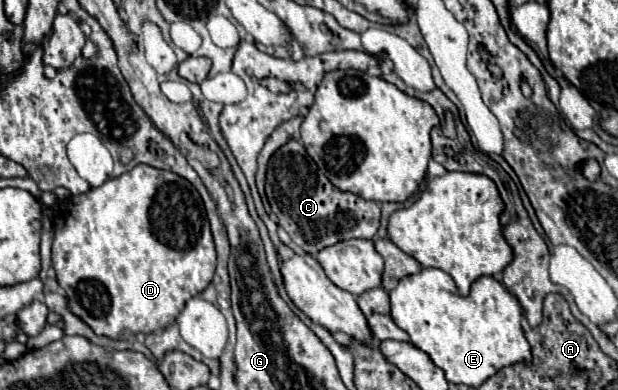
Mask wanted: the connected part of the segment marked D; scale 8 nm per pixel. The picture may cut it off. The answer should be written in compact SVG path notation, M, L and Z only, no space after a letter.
M138 164L130 172L62 204L54 220L52 266L76 316L96 334L132 340L138 332L150 334L170 326L182 306L210 284L216 268L216 250L198 190L174 172Z

